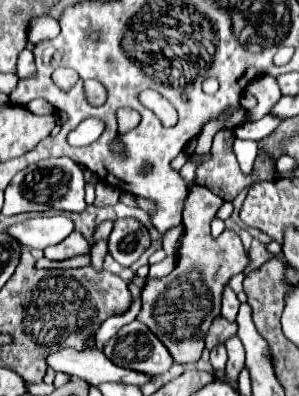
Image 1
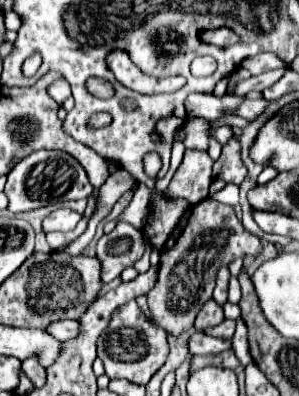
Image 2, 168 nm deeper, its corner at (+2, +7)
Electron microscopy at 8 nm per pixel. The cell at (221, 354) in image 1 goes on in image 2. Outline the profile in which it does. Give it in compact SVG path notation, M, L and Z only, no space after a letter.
M197 331L195 335L191 335L191 339L189 339L189 349L191 349L193 355L221 353L221 351L225 351L225 349L229 349L229 347L231 347L229 341L223 341L223 339L205 335L205 333L201 333L201 331Z

